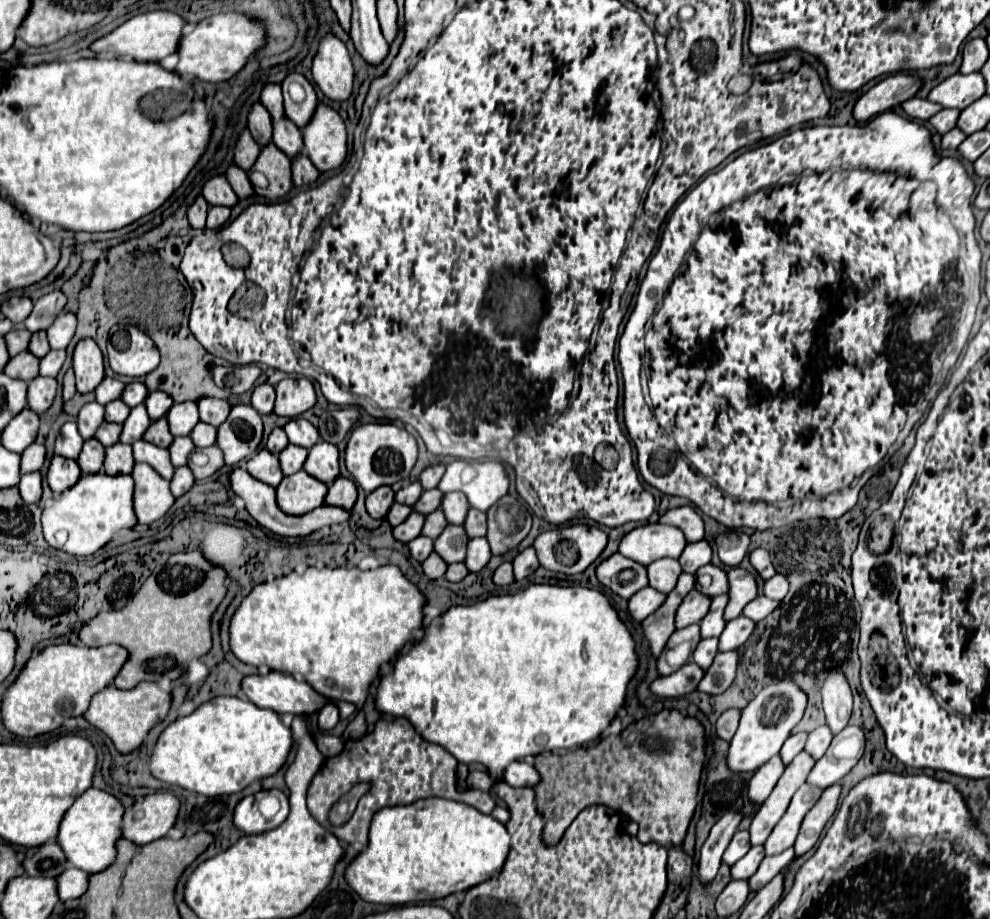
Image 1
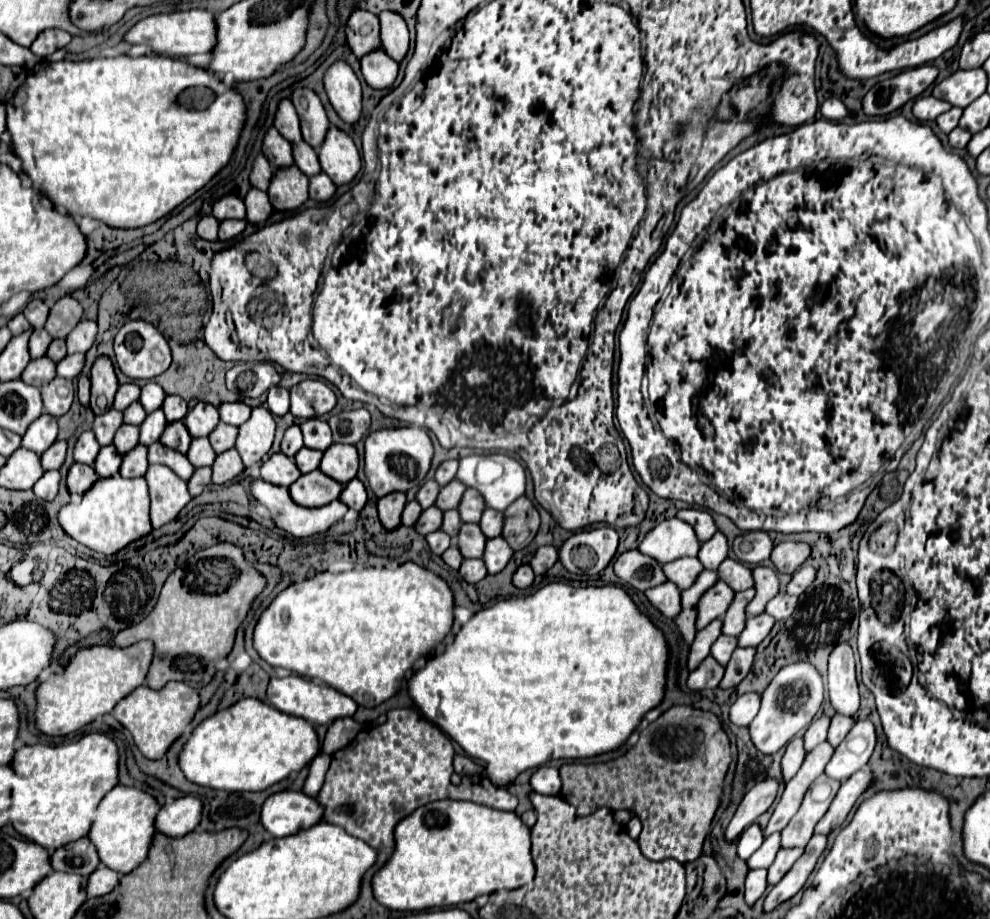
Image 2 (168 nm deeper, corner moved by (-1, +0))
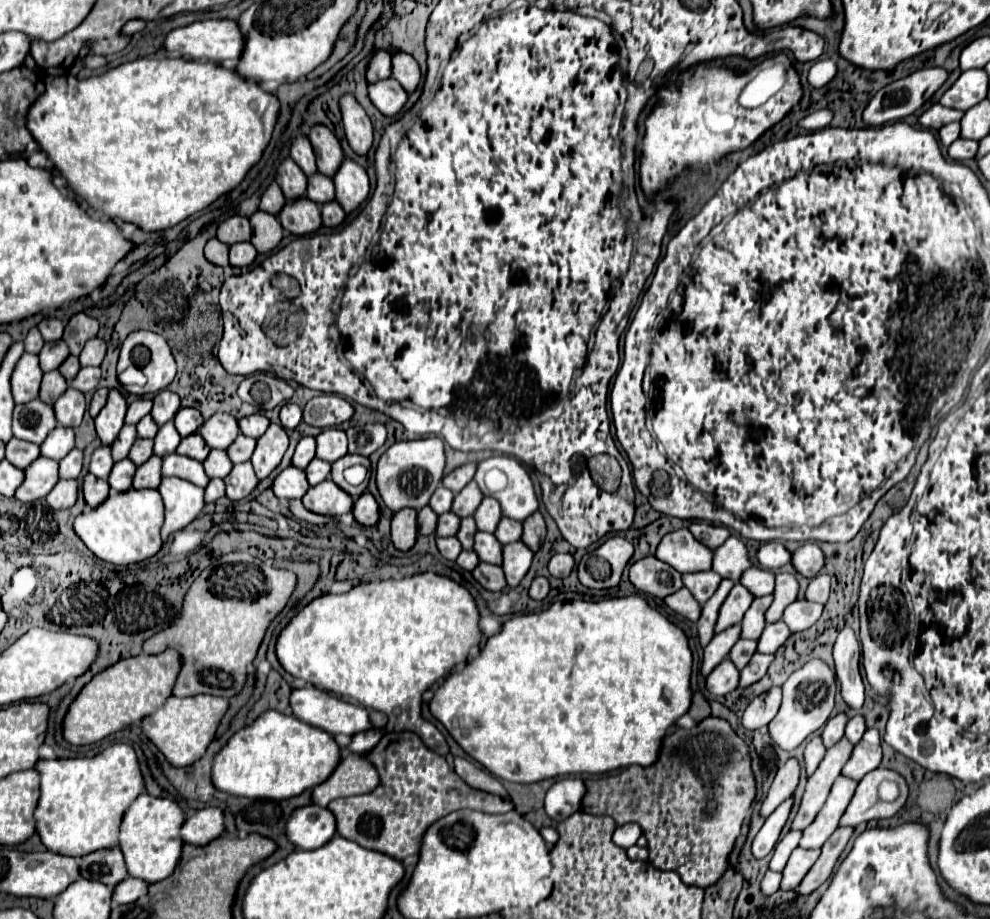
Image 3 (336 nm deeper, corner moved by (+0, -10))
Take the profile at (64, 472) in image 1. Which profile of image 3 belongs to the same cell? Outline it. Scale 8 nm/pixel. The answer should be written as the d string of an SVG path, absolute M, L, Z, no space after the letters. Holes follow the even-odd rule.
M86 474L84 480L82 480L82 494L84 494L84 500L88 506L96 508L102 500L106 500L108 496L108 482L106 480L100 480L100 478L94 478L92 474Z

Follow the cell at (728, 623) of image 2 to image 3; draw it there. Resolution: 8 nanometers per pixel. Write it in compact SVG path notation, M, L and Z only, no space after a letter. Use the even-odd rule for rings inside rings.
M762 596L762 598L754 598L752 606L746 610L744 620L742 620L742 632L740 638L750 638L750 640L758 640L758 636L764 630L764 612L768 610L772 602L772 596Z

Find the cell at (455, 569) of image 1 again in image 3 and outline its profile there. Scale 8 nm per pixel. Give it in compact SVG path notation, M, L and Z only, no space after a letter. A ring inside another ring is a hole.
M478 564L474 570L472 570L472 576L474 576L474 580L482 586L482 588L486 588L486 590L490 590L490 592L498 592L498 590L502 590L504 586L506 586L506 582L504 582L504 574L502 574L502 568L500 566L492 566L492 564Z

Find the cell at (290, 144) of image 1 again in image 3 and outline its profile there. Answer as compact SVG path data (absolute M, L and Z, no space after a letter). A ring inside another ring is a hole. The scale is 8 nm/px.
M314 172L312 176L308 176L306 196L308 196L310 200L314 200L316 204L330 202L330 198L334 198L334 184L330 182L328 176L324 176L324 174L320 174L320 172Z

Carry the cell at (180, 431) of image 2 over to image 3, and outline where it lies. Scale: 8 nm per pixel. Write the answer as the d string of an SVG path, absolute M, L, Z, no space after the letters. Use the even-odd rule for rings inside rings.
M190 434L190 436L182 438L182 442L176 448L176 454L188 456L188 458L194 458L194 460L200 460L200 462L208 456L208 452L210 452L210 448L206 446L206 442L202 440L200 434Z

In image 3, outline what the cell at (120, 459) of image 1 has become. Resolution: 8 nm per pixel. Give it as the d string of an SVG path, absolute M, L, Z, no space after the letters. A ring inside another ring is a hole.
M150 456L144 464L138 466L132 486L134 488L158 488L158 482L162 480L160 464L162 464L162 460L158 456Z

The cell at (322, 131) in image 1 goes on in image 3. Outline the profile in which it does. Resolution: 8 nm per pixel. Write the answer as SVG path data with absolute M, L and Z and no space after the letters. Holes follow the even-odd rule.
M344 158L338 172L332 178L336 188L336 200L346 210L352 212L370 194L370 182L366 170L352 158Z

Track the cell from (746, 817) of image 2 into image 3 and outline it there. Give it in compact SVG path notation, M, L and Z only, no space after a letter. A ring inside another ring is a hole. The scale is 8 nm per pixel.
M788 760L776 774L766 798L762 800L760 806L760 816L768 818L784 800L788 800L792 796L792 792L798 786L798 778L800 778L800 768L798 768L798 760Z

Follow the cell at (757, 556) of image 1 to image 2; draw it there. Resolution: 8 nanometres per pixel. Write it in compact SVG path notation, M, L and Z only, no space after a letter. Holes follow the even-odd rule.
M781 542L775 546L771 554L771 562L777 572L781 574L793 574L807 558L811 556L811 546L805 542Z

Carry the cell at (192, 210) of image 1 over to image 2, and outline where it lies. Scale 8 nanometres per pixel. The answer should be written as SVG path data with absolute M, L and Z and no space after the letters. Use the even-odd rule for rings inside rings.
M203 216L199 220L199 226L197 226L197 234L203 238L203 240L217 240L217 230L219 230L219 220L215 220L213 216Z

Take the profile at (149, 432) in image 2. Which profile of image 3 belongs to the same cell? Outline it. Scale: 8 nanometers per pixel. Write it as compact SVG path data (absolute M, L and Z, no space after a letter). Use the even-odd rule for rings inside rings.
M166 422L164 426L160 426L158 434L154 436L154 454L156 456L166 456L166 454L172 454L178 446L182 438L178 436L176 428L172 422Z

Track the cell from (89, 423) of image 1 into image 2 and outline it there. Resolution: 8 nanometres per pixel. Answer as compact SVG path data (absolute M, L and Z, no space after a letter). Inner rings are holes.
M107 410L105 414L95 416L95 436L97 442L101 446L109 446L113 442L115 432L119 430L119 426L123 424L123 412L115 412L115 410Z

